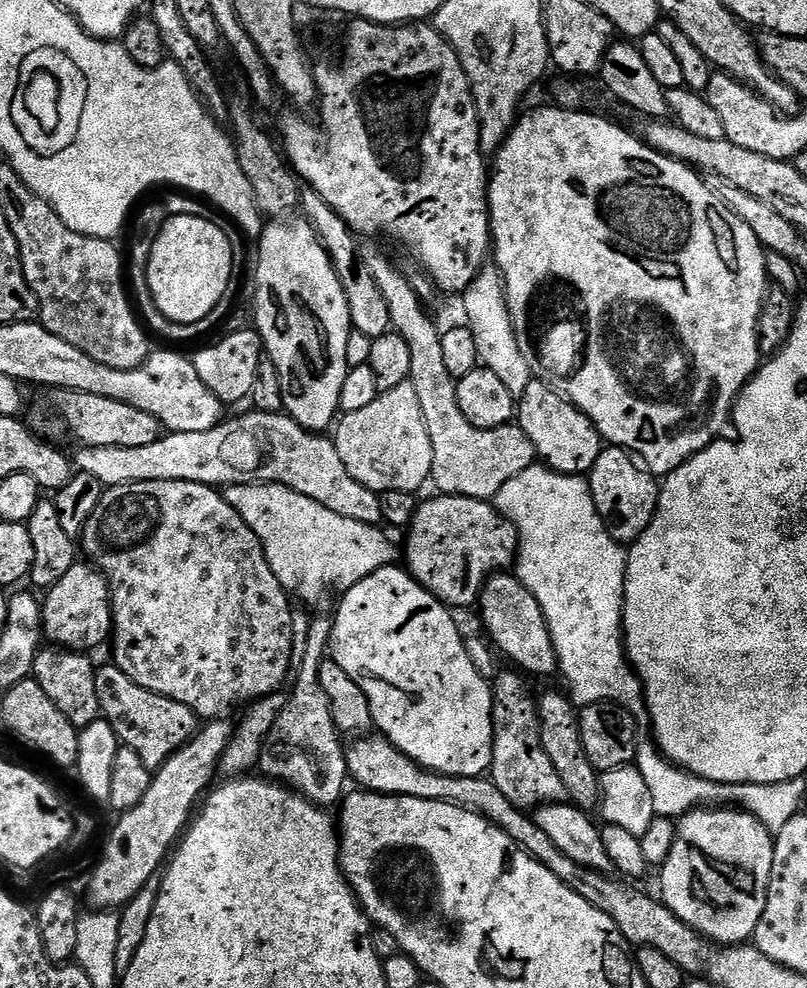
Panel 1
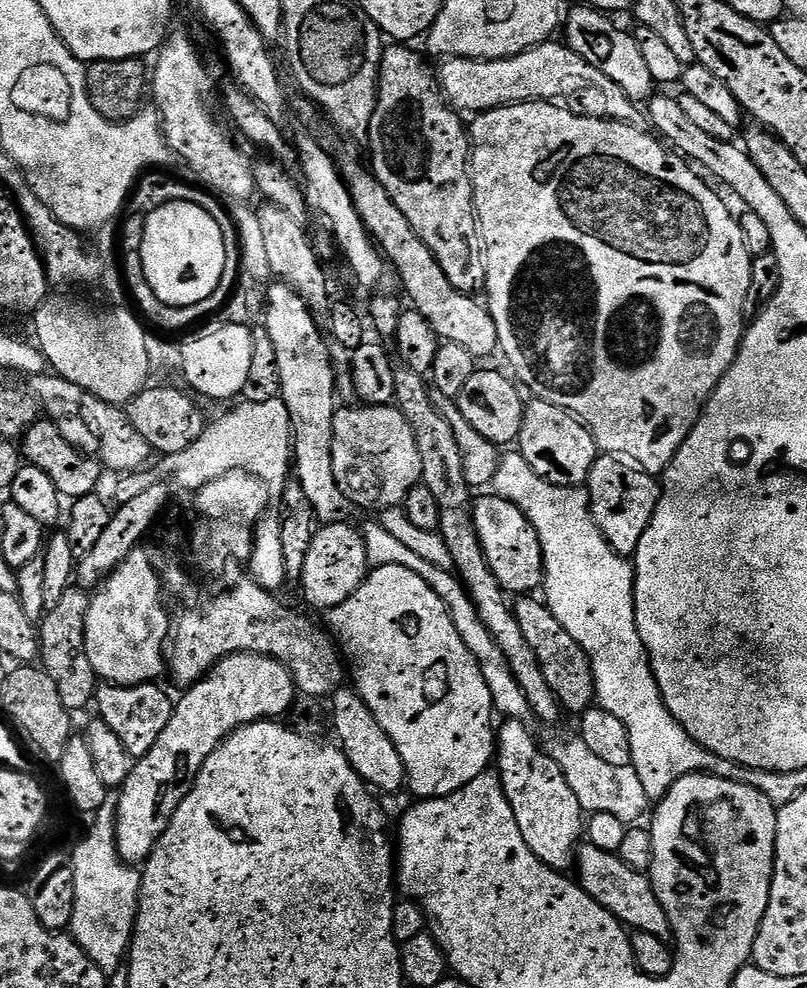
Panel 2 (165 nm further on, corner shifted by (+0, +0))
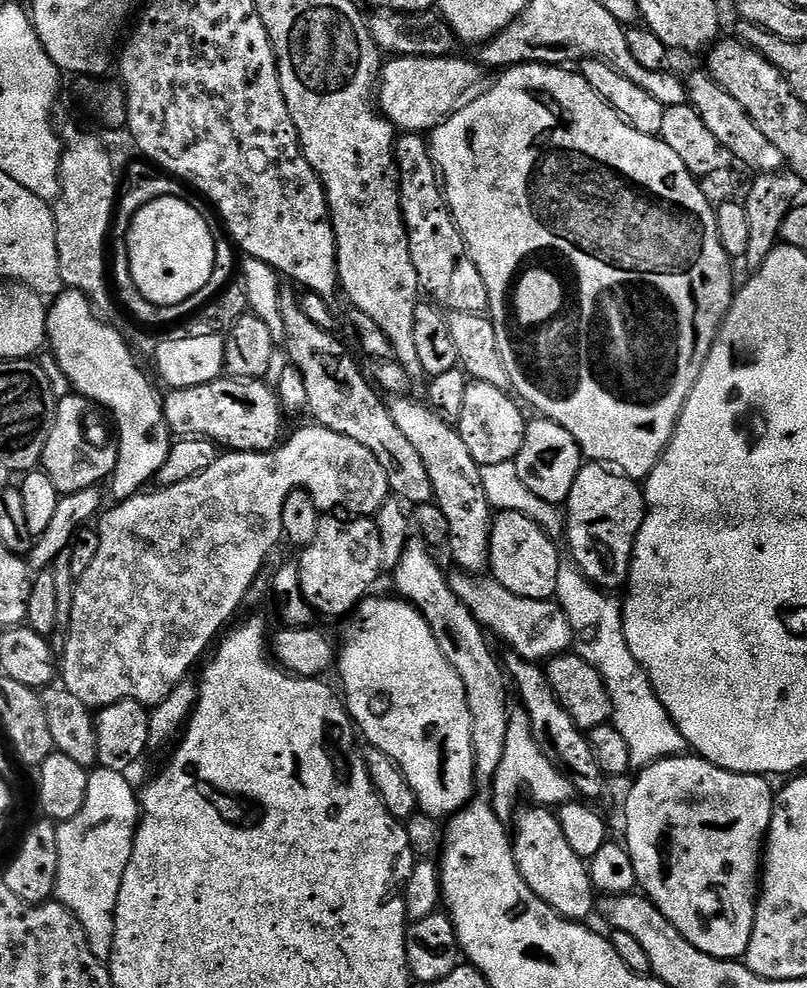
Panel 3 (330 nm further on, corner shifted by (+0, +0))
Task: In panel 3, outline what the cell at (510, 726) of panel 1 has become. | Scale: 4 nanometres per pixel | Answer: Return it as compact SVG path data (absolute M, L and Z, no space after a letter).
M531 806L515 817L516 832L512 836L512 853L526 886L542 898L559 916L577 922L587 921L598 904L598 896L588 876L585 857L574 854L574 846L566 842L559 815L548 806Z

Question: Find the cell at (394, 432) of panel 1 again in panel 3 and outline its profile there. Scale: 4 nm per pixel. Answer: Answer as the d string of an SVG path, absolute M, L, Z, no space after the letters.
M312 422L309 425L309 428L298 429L292 437L289 435L283 443L270 452L225 451L214 462L214 466L210 466L210 470L202 470L202 474L198 474L194 478L186 478L186 482L178 482L169 488L157 487L156 492L145 491L143 494L131 496L129 500L119 501L115 506L112 506L116 508L110 509L111 507L109 507L99 517L101 520L100 528L98 527L100 538L98 554L94 554L94 562L90 562L86 571L79 573L76 581L74 606L66 623L68 641L64 644L64 660L62 656L63 687L67 688L70 694L74 694L74 698L78 698L78 702L82 702L93 710L103 710L106 706L118 704L122 700L137 700L145 706L155 706L166 699L183 680L187 679L192 672L191 668L196 663L198 663L197 665L201 663L200 655L208 647L211 649L217 637L225 631L224 623L239 610L240 603L245 603L248 600L248 591L251 590L252 583L265 571L264 563L267 562L268 555L279 546L280 540L282 541L284 536L284 503L288 501L290 493L297 490L307 492L321 513L332 514L340 510L336 508L345 508L348 511L345 513L356 518L375 517L380 509L389 503L390 489L386 470L382 470L382 462L378 462L378 458L374 458L374 454L370 454L370 450L366 450L366 446L354 442L354 438L346 438L346 434L334 434L334 430L324 428L321 424Z

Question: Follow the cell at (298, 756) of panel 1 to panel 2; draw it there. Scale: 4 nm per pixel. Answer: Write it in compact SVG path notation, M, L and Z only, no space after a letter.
M352 522L324 524L310 543L298 584L304 587L304 600L310 607L331 610L346 602L346 598L350 598L350 594L362 586L369 571L363 531L355 528Z

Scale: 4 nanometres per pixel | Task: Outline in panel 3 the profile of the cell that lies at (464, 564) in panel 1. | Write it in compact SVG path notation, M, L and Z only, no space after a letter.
M500 512L492 522L490 538L491 575L510 594L518 594L518 598L534 598L535 600L551 600L555 597L562 561L560 552L551 535L544 527L534 522L525 512Z

